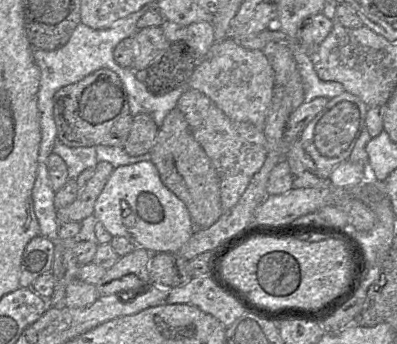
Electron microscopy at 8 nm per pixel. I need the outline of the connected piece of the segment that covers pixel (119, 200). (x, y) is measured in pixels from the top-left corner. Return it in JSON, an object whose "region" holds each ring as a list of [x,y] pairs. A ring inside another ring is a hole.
{"region":[[[151,160],[114,168],[95,202],[93,216],[113,237],[125,237],[151,254],[177,253],[196,226],[186,205],[162,183]]]}

